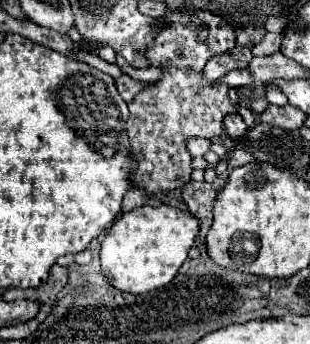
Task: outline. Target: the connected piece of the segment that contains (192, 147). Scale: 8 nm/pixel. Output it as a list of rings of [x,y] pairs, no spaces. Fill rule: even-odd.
[[[192,137],[190,141],[186,141],[186,149],[192,153],[192,157],[202,157],[210,149],[210,141],[200,139],[200,137]]]

